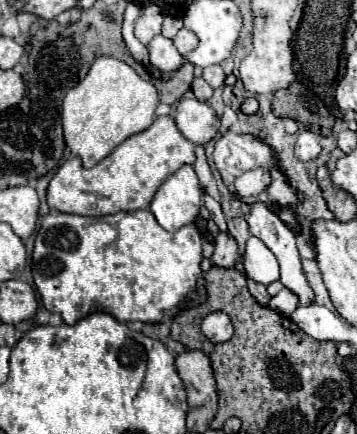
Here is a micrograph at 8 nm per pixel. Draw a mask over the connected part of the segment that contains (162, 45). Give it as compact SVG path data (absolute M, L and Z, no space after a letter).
M156 36L150 42L148 50L150 50L150 64L154 64L162 72L176 72L184 64L184 58L176 50L174 42L164 38L164 36Z

